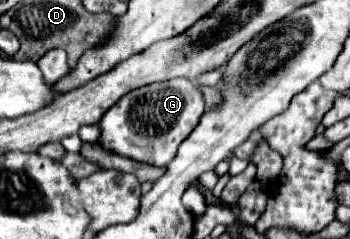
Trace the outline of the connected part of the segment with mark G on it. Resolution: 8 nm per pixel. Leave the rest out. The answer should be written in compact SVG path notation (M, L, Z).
M170 79L126 93L98 121L98 145L120 157L164 167L176 157L178 145L194 131L204 113L204 99L190 79Z

